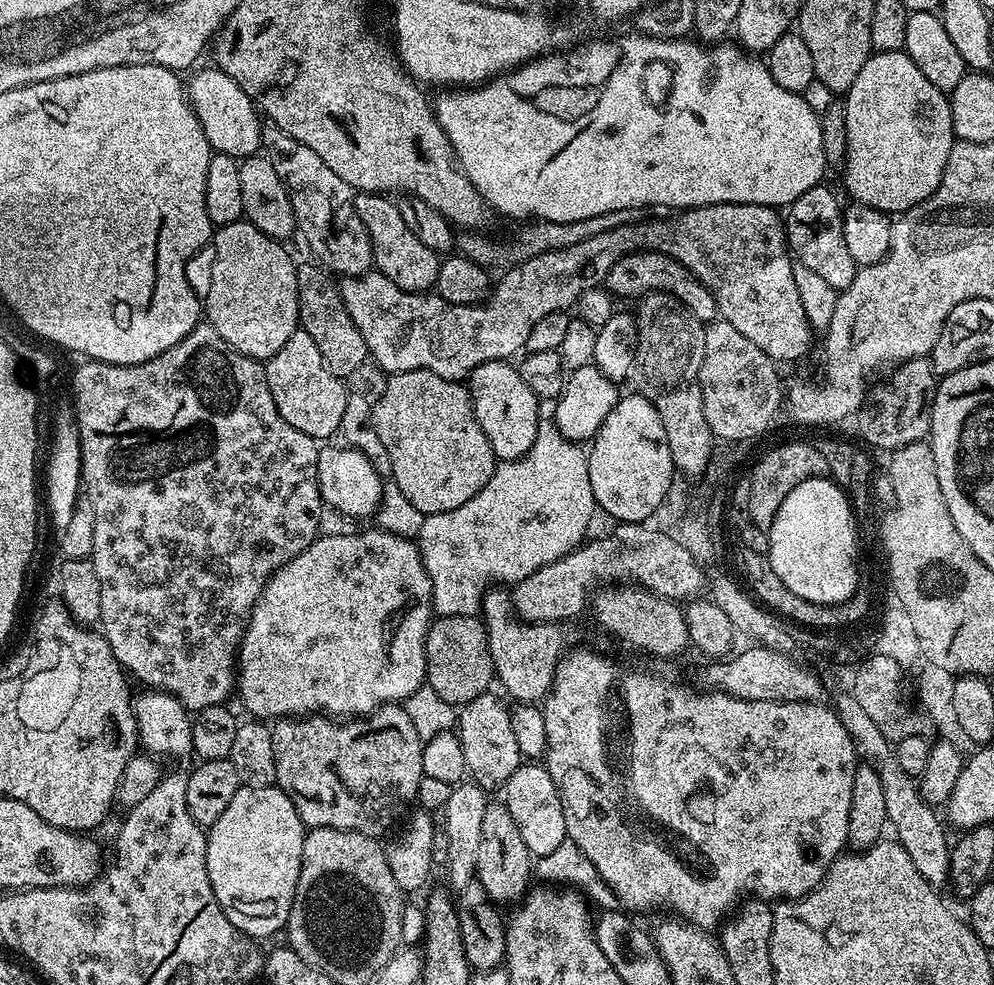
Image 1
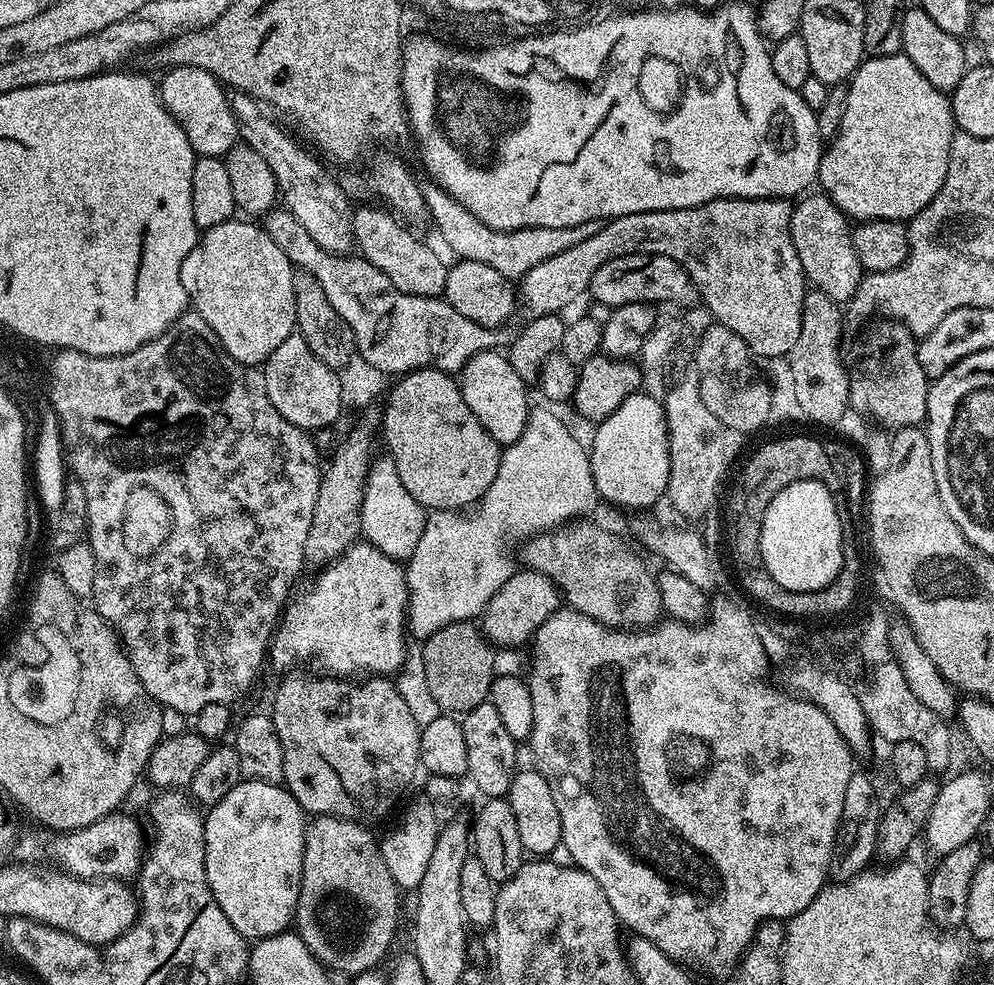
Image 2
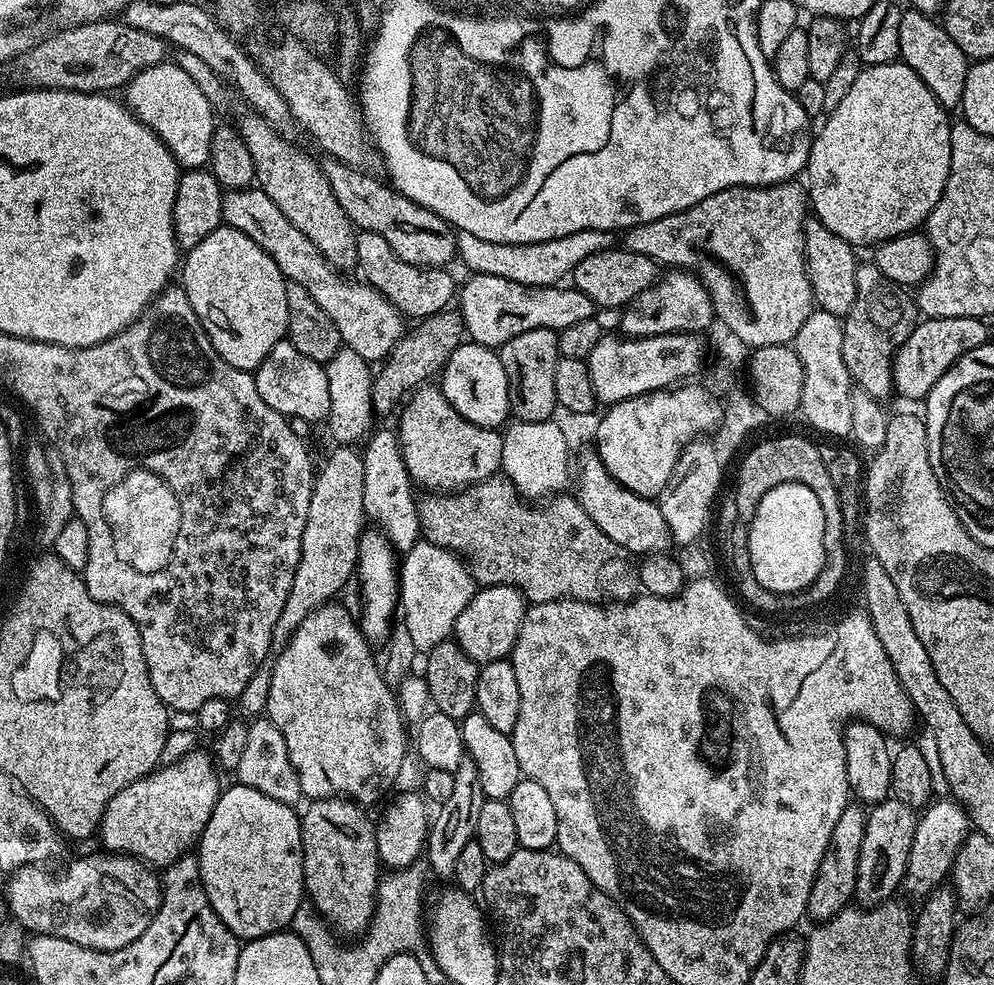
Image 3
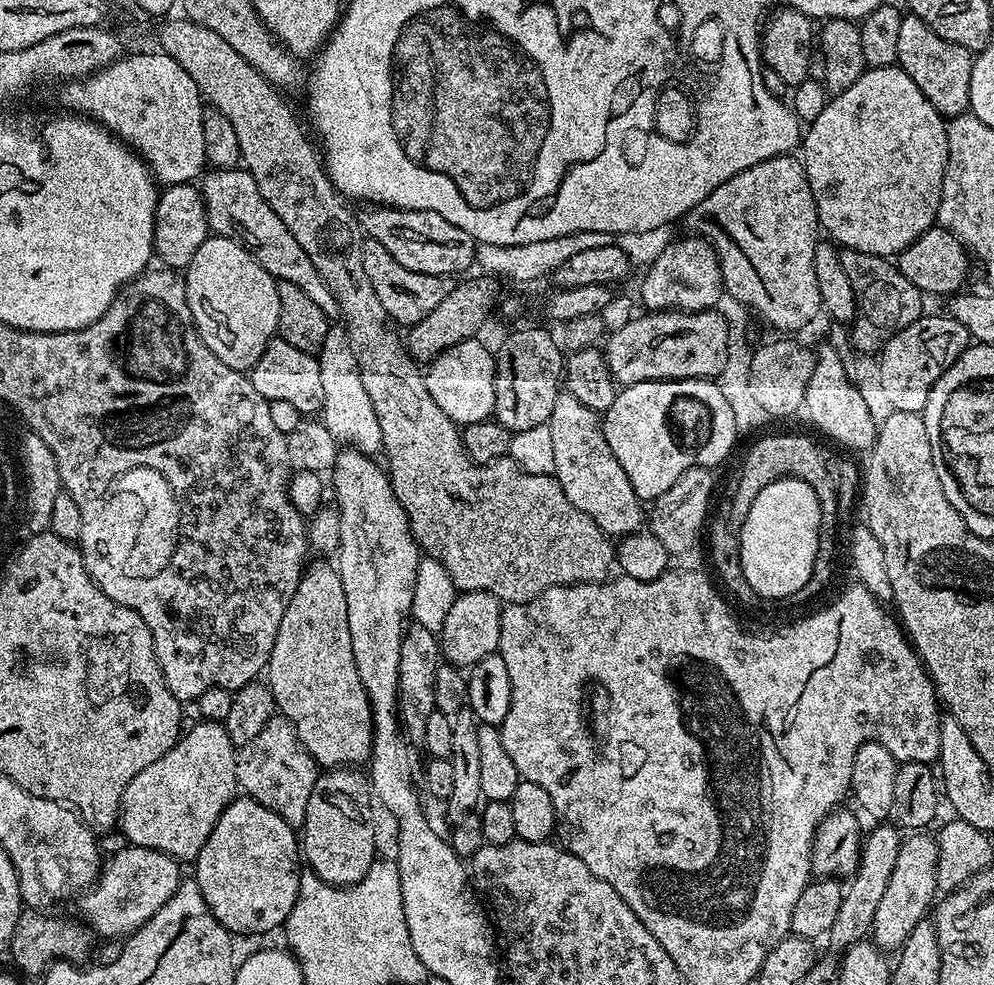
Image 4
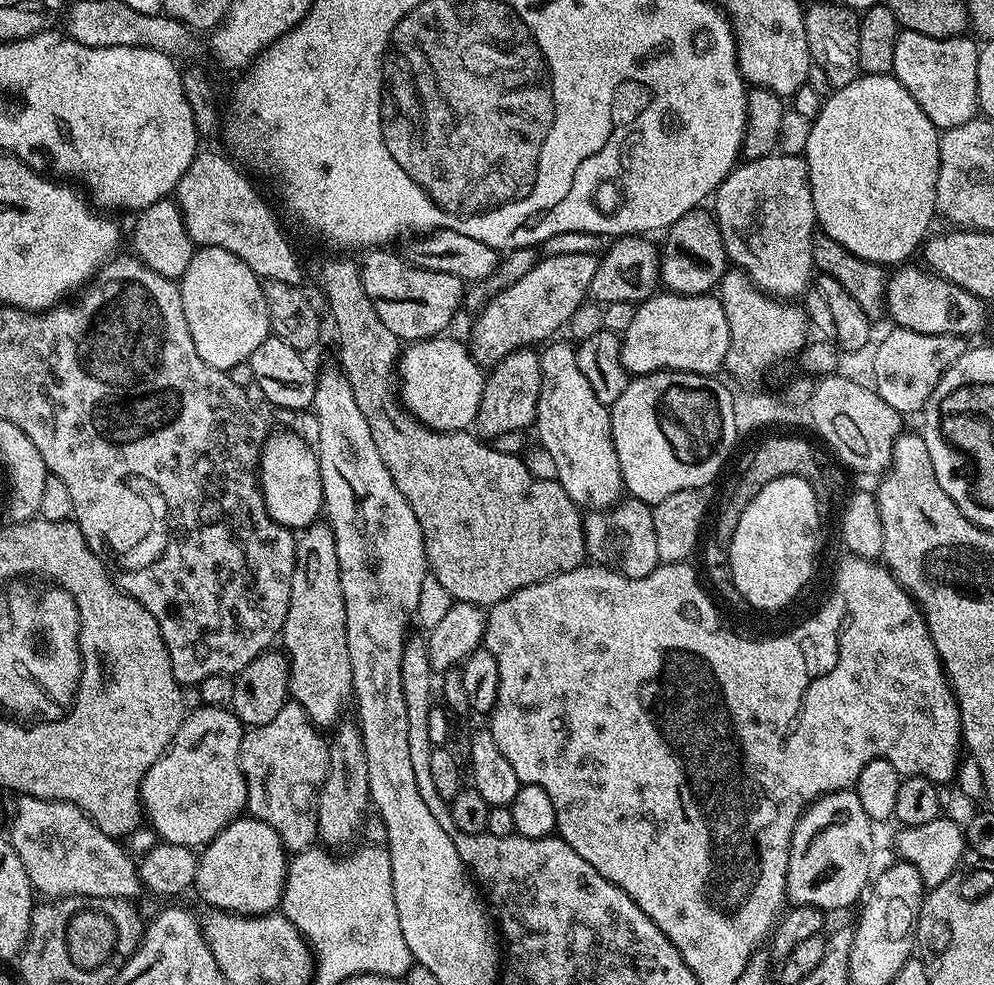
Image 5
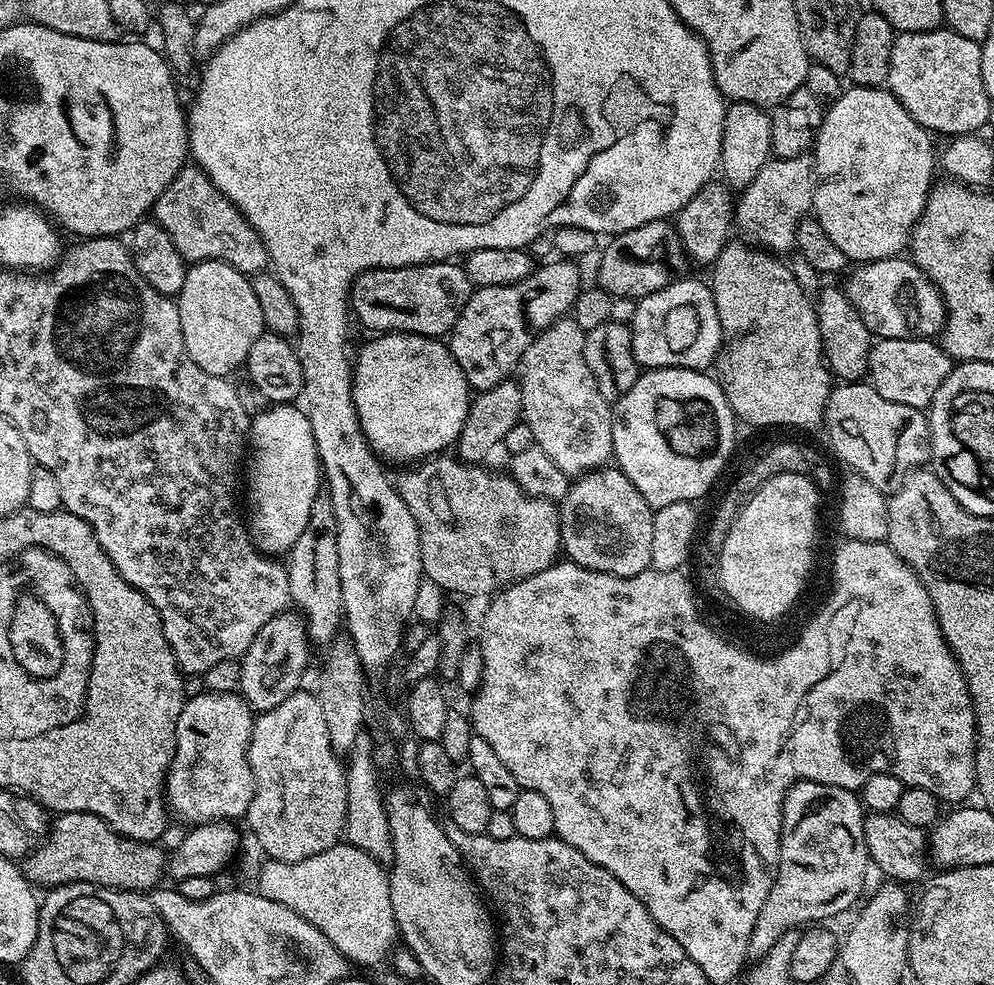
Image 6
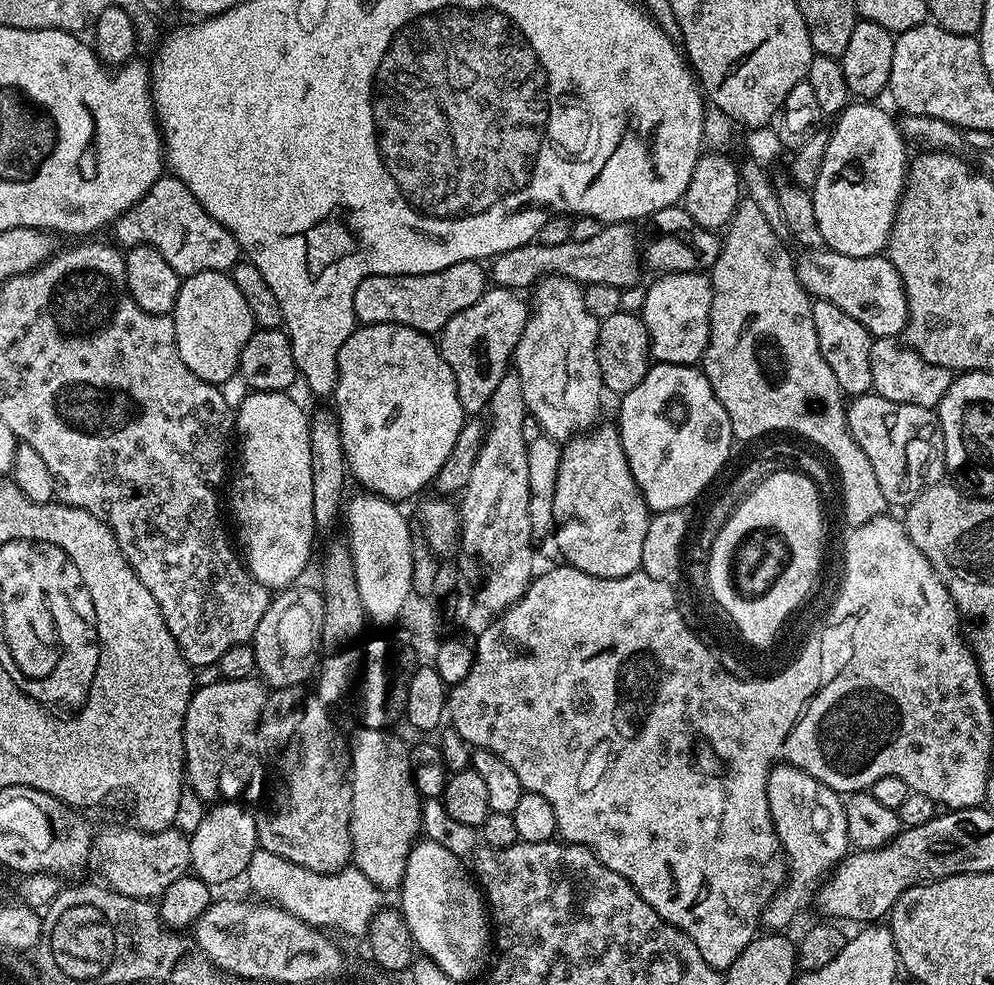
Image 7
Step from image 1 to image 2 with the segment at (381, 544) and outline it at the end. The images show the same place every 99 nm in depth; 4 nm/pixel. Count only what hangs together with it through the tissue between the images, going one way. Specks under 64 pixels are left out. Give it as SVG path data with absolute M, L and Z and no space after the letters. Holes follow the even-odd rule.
M355 542L344 553L341 554L332 563L327 563L319 569L320 572L316 576L316 581L309 586L308 592L304 592L300 597L289 599L286 607L283 609L278 623L275 626L275 631L272 634L270 641L270 664L276 668L291 669L292 663L297 660L300 664L308 664L311 660L316 660L316 664L321 673L327 674L333 678L356 678L361 674L371 674L372 676L382 676L385 678L391 677L400 671L404 664L406 653L406 645L404 646L404 636L406 637L406 621L408 619L408 583L404 577L405 565L394 557L388 557L382 550L374 547L367 542Z

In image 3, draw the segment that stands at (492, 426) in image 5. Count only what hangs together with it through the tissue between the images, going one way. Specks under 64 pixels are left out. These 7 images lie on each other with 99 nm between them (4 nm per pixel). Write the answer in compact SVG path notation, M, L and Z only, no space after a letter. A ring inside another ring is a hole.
M552 328L526 330L518 338L510 338L498 350L500 361L506 370L508 393L510 394L511 415L517 421L542 422L553 419L558 405L554 394L554 370L560 361L560 338Z

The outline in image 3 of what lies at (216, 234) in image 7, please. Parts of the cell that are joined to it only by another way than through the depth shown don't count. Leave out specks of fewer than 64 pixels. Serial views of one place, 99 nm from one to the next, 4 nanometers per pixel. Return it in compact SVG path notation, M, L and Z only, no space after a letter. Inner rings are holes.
M259 186L225 191L222 214L224 215L223 223L227 227L242 230L242 234L254 238L254 242L258 242L258 246L262 246L262 250L266 250L266 254L270 254L270 258L274 258L274 262L278 262L278 270L282 270L285 280L303 286L305 290L310 290L310 298L314 298L314 302L318 302L318 306L322 306L322 310L326 310L330 322L334 322L334 326L338 326L341 345L355 350L369 362L387 360L396 343L406 333L406 326L404 326L406 320L377 288L373 288L371 284L360 278L351 280L348 277L351 275L345 274L341 269L332 265L320 253L318 246L314 246L314 242L310 242L310 238L306 238L306 234L302 234L302 230L298 230L298 226L294 226L294 222L290 222L290 218L286 218L286 214L282 214L282 210L278 210L278 206L274 206L273 200Z

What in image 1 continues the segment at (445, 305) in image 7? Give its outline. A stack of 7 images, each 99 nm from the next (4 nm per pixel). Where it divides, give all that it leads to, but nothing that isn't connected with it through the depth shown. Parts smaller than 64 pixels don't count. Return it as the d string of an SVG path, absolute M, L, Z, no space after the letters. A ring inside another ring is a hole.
M360 192L355 197L358 218L362 220L372 243L372 259L375 267L390 282L394 282L406 292L427 293L435 289L438 270L442 260L430 246L422 246L418 237L410 231L410 226L398 214L398 206L389 197L375 192Z

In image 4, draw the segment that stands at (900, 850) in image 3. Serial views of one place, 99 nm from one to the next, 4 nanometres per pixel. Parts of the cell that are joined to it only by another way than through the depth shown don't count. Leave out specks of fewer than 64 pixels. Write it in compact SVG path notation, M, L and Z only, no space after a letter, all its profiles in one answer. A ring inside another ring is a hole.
M884 822L876 826L869 836L867 833L863 837L860 865L847 881L842 907L838 909L838 918L834 918L834 926L830 933L831 939L836 939L841 946L861 943L871 933L874 912L882 902L882 894L890 883L890 874L894 874L894 862L898 862L898 852L902 843L902 836L899 834L901 835L891 823Z

